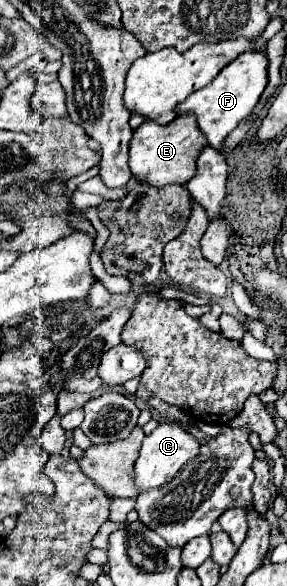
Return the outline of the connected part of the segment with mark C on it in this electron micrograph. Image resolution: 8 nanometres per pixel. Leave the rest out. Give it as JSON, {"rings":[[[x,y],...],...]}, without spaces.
{"rings":[[[161,422],[145,440],[139,452],[139,458],[135,462],[135,484],[139,492],[157,488],[167,484],[177,472],[179,468],[191,460],[195,454],[199,452],[199,442],[187,434],[179,424],[169,424],[169,422]]]}

